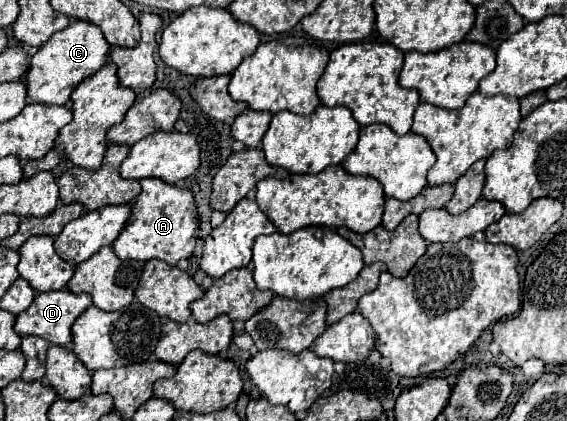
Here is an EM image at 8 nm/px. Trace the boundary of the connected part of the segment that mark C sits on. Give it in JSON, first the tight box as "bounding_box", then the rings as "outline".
{"bounding_box":[28,20,110,104],"outline":[[[72,20],[68,28],[54,34],[30,60],[28,70],[28,98],[32,102],[42,104],[66,104],[72,90],[88,76],[92,76],[96,70],[100,70],[108,58],[110,44],[106,44],[106,38],[94,24],[88,20]]]}

